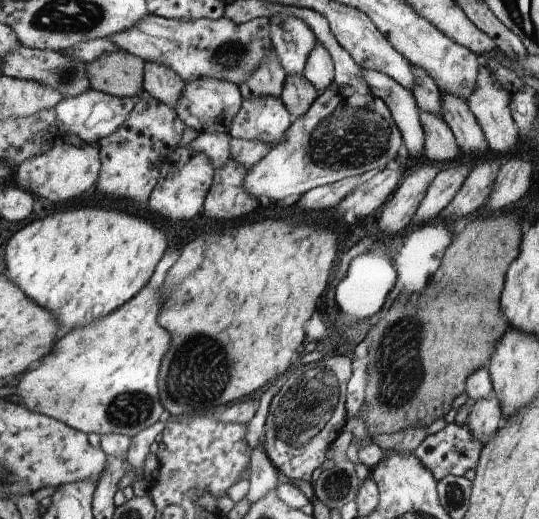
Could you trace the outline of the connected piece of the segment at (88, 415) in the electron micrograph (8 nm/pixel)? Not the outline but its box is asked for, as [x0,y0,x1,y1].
[19,249,181,438]

